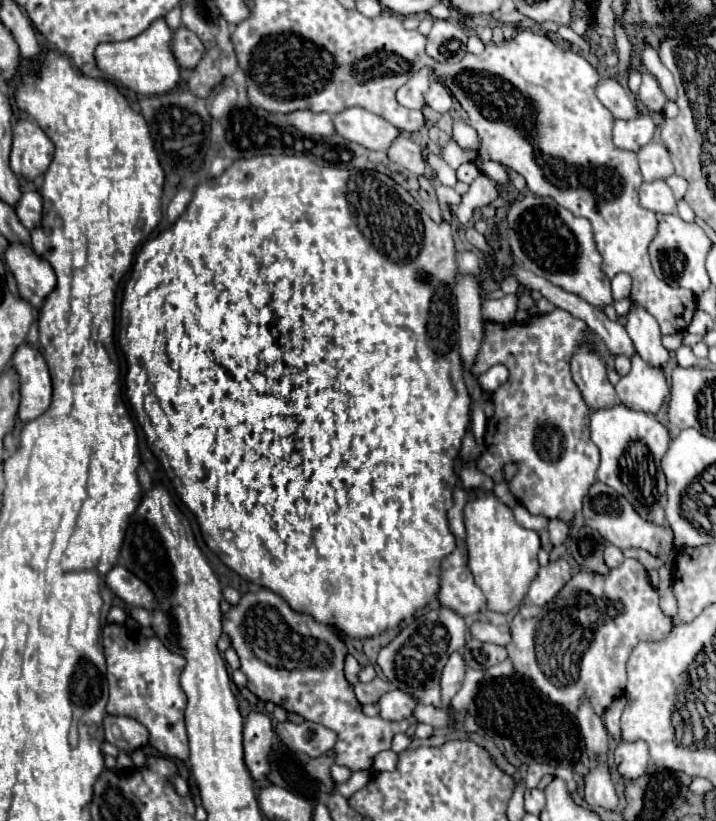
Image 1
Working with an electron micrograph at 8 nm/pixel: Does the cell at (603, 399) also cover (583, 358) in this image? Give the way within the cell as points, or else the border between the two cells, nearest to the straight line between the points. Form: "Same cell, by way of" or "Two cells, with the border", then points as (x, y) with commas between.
Same cell, by way of (594, 370)

